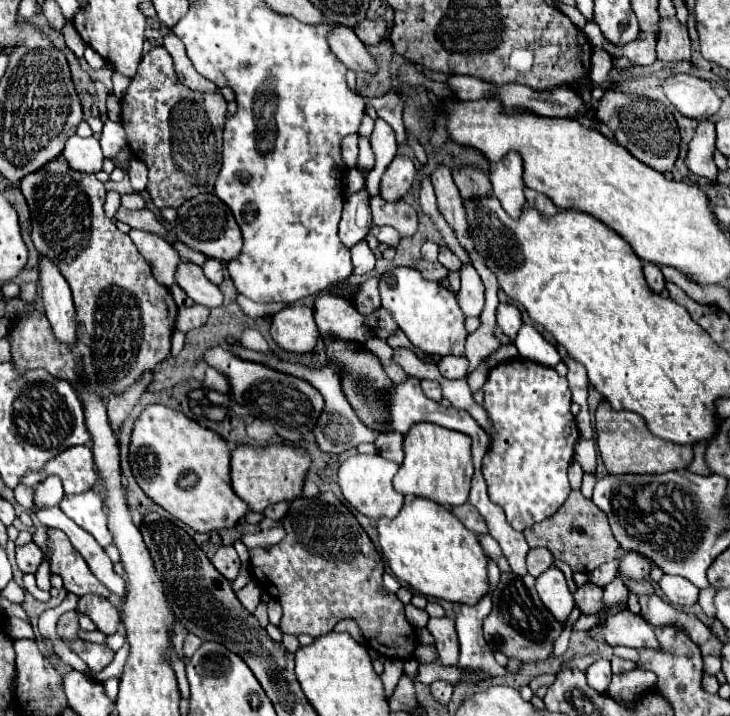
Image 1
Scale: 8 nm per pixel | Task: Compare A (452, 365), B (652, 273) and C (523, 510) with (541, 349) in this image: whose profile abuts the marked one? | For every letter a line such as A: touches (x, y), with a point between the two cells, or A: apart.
A: apart
B: apart
C: touches (538, 362)

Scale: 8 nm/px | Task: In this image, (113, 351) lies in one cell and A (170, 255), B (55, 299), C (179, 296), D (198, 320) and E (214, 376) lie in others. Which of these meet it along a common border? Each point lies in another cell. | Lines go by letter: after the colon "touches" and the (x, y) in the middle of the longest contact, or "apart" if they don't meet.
A: touches (147, 262)
B: touches (72, 301)
C: touches (173, 298)
D: touches (175, 319)
E: apart

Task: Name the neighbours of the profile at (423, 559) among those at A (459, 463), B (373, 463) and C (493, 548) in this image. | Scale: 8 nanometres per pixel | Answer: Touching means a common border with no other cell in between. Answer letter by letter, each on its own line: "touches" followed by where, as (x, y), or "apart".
A: touches (432, 500)
B: touches (391, 517)
C: touches (482, 547)

